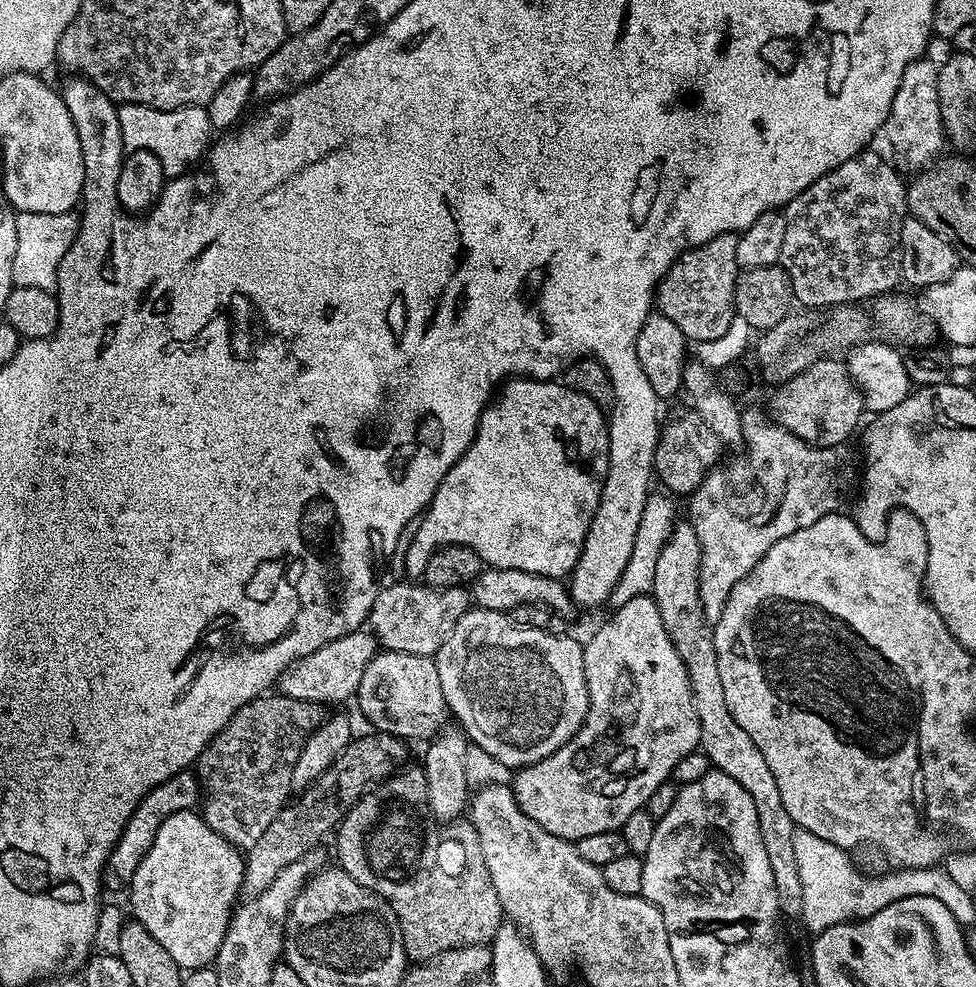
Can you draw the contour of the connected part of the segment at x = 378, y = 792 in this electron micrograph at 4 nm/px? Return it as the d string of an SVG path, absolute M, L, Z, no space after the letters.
M405 767L403 770L389 776L383 784L375 785L361 796L359 802L348 809L344 819L340 821L334 832L334 837L336 836L336 856L340 859L337 860L338 867L346 874L350 874L350 878L354 878L354 882L366 886L366 890L376 892L391 906L392 912L396 915L398 926L402 930L404 955L409 961L423 962L431 960L439 952L445 952L451 948L465 948L475 944L491 945L494 934L498 934L500 925L505 923L506 917L502 906L498 902L498 890L494 890L494 882L490 882L490 870L486 870L486 858L482 858L482 846L478 838L478 830L474 830L472 821L468 818L441 824L433 820L428 811L428 795L426 794L426 778L424 777L423 767L407 768Z

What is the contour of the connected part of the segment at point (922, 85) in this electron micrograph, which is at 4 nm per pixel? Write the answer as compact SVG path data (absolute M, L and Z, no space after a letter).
M928 59L910 62L906 74L902 74L898 94L894 94L888 121L882 129L883 135L888 135L888 144L896 151L897 158L911 170L928 167L945 151L946 145L944 119L938 106L938 64Z

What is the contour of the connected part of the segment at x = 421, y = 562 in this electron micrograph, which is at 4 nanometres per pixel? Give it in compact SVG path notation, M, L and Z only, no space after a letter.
M512 378L499 389L498 395L485 408L476 427L476 437L470 442L466 454L450 466L446 478L438 486L431 504L423 513L422 524L417 523L411 533L412 541L408 549L402 552L404 558L403 571L409 572L409 577L423 577L426 570L426 562L430 562L433 551L445 544L461 544L467 548L473 548L480 555L485 565L493 568L513 568L514 570L526 570L530 574L542 574L557 578L567 577L576 568L578 558L582 554L582 546L586 542L586 534L590 530L590 522L598 510L598 502L602 494L604 479L608 473L608 458L610 455L610 424L604 421L605 409L600 408L586 394L578 394L578 390L567 388L562 382L551 380L530 380L527 378Z

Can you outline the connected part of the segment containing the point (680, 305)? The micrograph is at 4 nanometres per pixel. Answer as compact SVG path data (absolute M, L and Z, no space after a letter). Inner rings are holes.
M737 233L718 234L718 238L710 238L710 242L683 252L660 279L654 297L655 307L670 318L678 330L682 330L685 341L703 342L722 338L722 334L730 330L730 322L738 318L734 290L736 277L742 271L738 266L739 241Z

